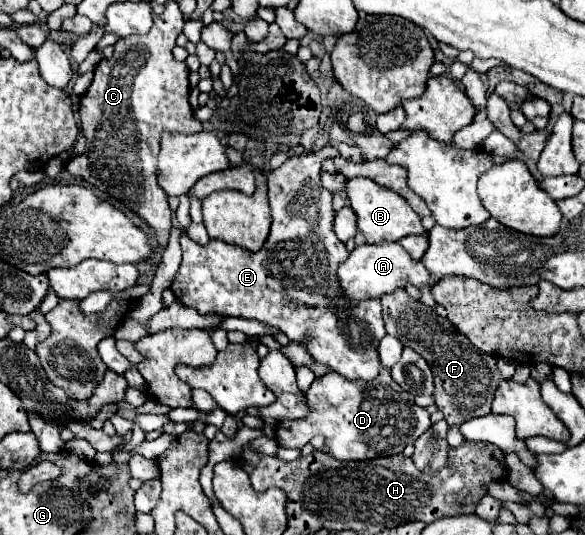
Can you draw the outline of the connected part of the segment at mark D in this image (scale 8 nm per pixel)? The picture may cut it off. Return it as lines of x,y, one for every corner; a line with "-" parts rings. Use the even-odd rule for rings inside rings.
382,368
374,382
346,380
336,372
328,372
312,382
306,392
308,416
300,420
278,422
276,438
282,448
300,450
314,436
326,438
326,452
338,460
374,460
378,456
402,454
408,444
426,432
432,424
426,408
414,404
414,396
402,390
392,378
388,368

